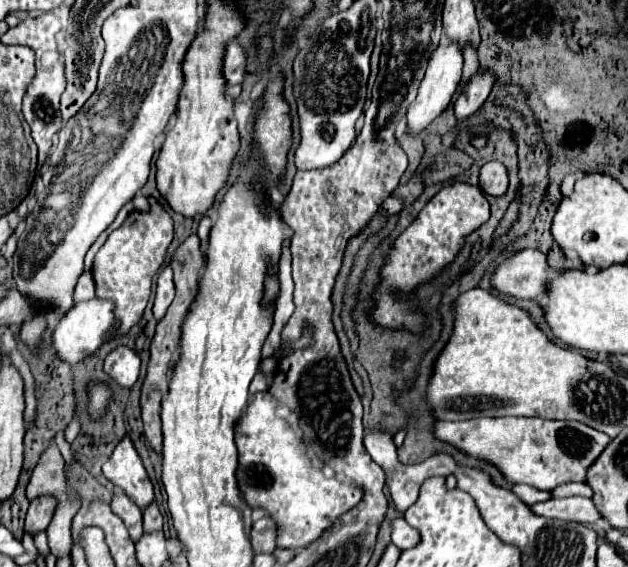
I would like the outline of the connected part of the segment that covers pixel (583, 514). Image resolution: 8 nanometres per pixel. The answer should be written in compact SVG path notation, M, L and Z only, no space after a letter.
M570 496L570 498L558 498L558 500L552 498L552 500L530 506L530 510L536 516L558 518L558 520L564 520L564 522L594 524L596 520L600 520L600 514L596 514L592 500L584 498L584 496Z

